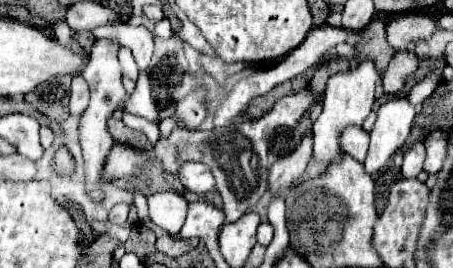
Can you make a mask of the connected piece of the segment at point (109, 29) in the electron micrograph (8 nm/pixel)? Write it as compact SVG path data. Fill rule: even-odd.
M120 22L118 26L99 26L92 33L96 39L118 40L122 46L130 48L138 64L138 70L150 74L154 38L144 26L130 26L127 22Z

